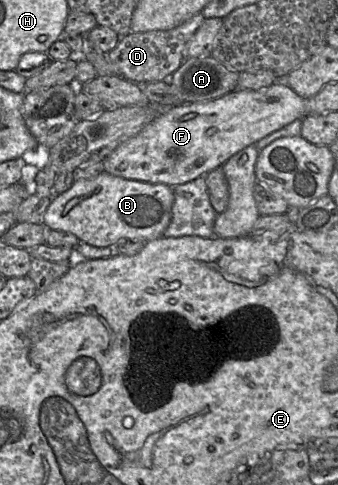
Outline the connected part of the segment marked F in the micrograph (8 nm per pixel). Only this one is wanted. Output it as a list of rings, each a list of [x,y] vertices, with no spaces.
[[[279,79],[259,90],[235,90],[214,100],[173,106],[158,115],[139,133],[121,143],[104,160],[104,171],[114,176],[175,187],[220,168],[233,155],[296,119],[307,115],[306,99]]]

